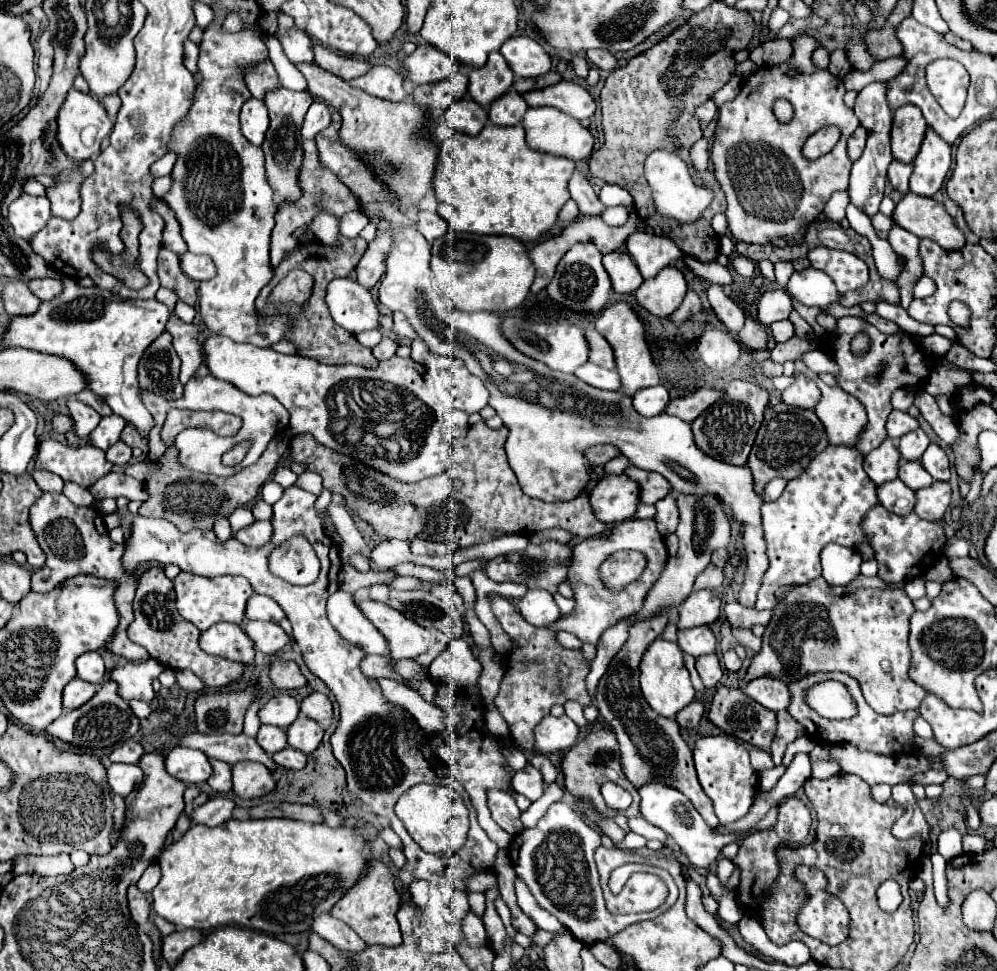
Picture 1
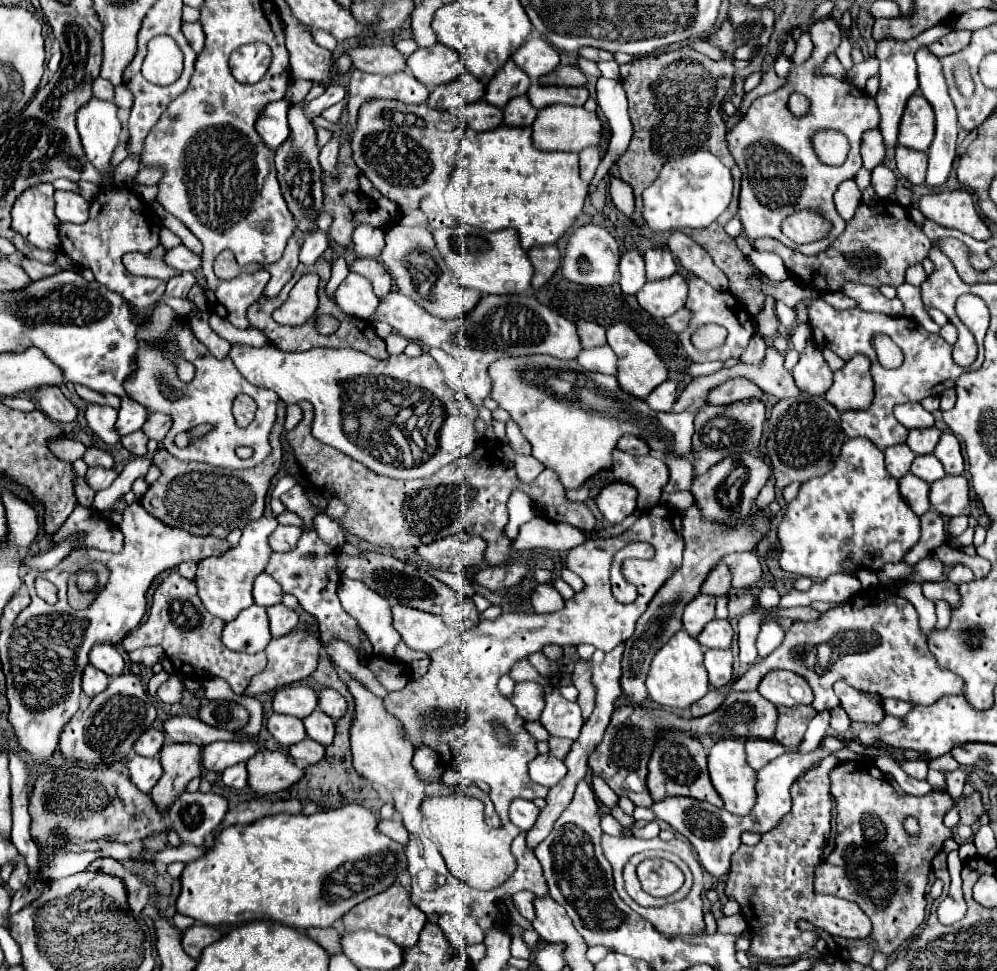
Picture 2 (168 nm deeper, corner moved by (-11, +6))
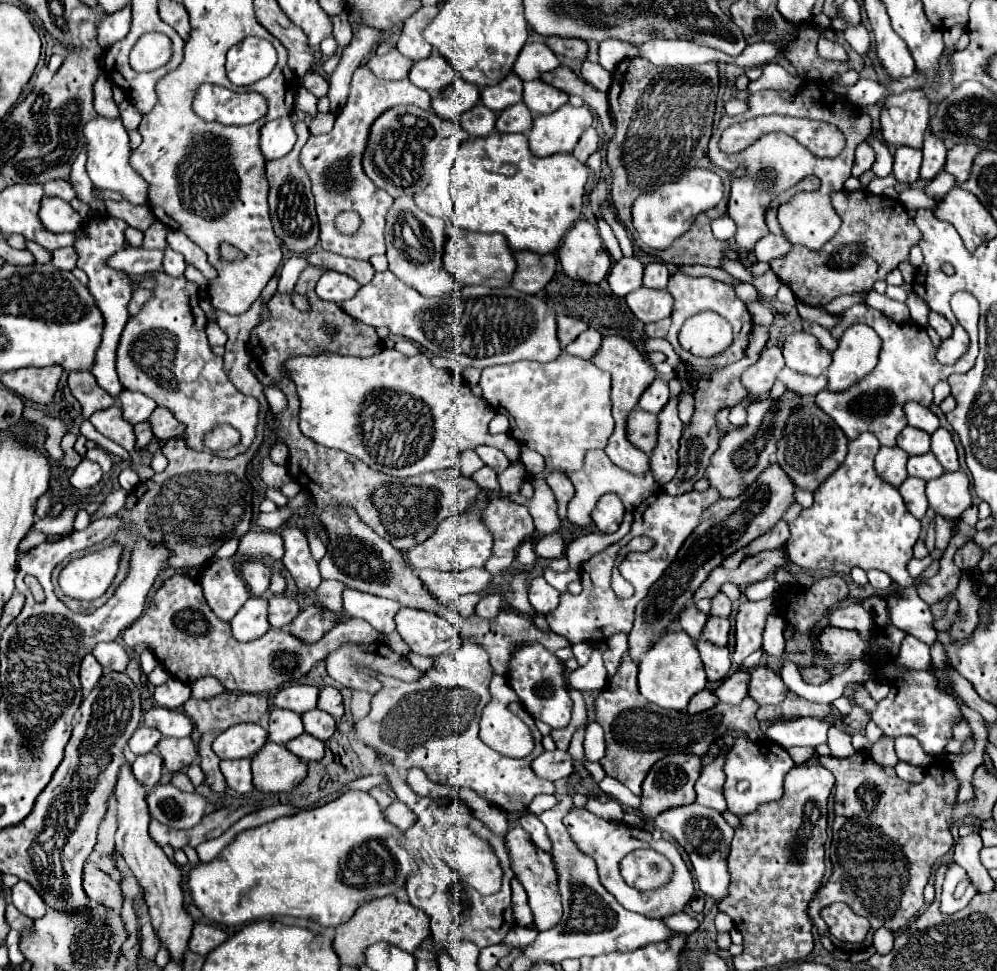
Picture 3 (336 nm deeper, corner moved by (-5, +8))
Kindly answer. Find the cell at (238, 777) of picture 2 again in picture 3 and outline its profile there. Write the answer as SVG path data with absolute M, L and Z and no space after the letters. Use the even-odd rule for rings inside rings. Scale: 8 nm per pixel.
M251 759L221 760L219 767L230 789L241 795L255 789L251 783Z

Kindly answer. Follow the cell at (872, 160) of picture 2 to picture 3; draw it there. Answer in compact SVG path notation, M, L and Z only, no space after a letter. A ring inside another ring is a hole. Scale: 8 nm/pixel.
M859 143L857 151L855 151L855 165L853 165L853 177L861 177L865 171L871 169L875 161L875 153L871 153L871 145L863 145Z

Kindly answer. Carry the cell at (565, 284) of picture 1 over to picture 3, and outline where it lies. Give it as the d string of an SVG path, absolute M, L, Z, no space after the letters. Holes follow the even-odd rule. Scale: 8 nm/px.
M577 221L565 235L559 259L563 271L571 279L583 283L599 283L607 277L611 267L611 257L599 237L599 231L589 221Z

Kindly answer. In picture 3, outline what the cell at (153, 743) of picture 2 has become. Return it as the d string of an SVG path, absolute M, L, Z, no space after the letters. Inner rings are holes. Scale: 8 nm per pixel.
M141 725L141 727L133 733L133 737L129 739L129 749L131 749L135 755L145 755L145 753L155 751L159 739L161 739L161 733L159 733L157 729L151 729L151 727Z

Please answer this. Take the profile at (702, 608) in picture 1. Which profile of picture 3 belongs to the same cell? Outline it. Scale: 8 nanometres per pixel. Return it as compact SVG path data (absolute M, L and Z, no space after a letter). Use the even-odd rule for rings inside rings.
M687 607L683 613L681 613L681 617L679 617L679 625L683 627L683 631L691 637L691 639L695 639L695 641L699 641L701 639L701 631L703 631L703 627L705 627L705 621L707 621L707 615L705 613L701 613L697 607Z

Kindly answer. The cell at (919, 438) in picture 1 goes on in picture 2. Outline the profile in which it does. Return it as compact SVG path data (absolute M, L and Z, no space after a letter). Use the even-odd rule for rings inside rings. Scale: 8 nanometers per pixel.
M937 427L911 429L911 431L909 431L909 437L907 437L907 445L909 445L909 449L913 449L917 455L925 455L925 453L933 453L939 437L941 437L941 431L939 431Z

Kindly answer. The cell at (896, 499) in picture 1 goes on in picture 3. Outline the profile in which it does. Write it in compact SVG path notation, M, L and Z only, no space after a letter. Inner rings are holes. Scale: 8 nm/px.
M907 477L901 485L899 485L899 493L905 499L907 509L921 519L927 511L927 497L925 497L925 481L917 479L917 477Z

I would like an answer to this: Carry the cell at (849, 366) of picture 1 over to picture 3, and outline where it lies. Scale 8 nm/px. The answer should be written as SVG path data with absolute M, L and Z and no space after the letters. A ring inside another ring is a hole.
M959 291L951 297L951 309L961 323L961 327L969 335L969 349L954 365L943 365L935 359L935 347L931 345L931 339L927 331L913 323L895 323L881 315L879 311L871 309L865 303L859 303L843 313L843 323L831 333L839 339L843 331L853 323L865 323L879 331L879 337L883 341L883 349L879 355L879 365L861 381L845 389L843 393L817 393L815 403L845 431L849 439L859 437L865 431L875 433L881 445L893 447L897 435L907 425L907 417L903 413L903 405L909 401L917 401L925 407L933 401L933 385L941 379L947 379L951 373L966 373L974 365L979 353L978 321L980 317L979 301L971 297L967 291Z

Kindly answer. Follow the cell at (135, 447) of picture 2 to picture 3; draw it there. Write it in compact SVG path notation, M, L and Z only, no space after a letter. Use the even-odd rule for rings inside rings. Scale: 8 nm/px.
M149 421L135 425L135 435L137 435L137 449L143 449L145 445L149 445L153 441L153 431L151 431Z

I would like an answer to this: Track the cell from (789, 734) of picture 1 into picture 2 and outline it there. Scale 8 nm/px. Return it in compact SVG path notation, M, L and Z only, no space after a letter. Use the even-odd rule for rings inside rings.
M797 705L797 707L779 707L779 721L777 721L777 739L785 747L797 747L801 743L803 733L809 721L817 715L811 705Z

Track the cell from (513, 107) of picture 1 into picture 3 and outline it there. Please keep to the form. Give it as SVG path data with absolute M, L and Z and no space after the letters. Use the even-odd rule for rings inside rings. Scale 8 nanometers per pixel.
M525 103L513 105L505 109L497 117L497 131L499 133L527 133L533 123L533 113L527 109Z

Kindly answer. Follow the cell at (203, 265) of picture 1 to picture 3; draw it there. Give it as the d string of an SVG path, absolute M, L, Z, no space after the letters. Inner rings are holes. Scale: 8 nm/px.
M121 249L113 257L107 259L107 265L115 271L123 271L127 275L145 275L161 269L163 251L147 251L147 249Z

